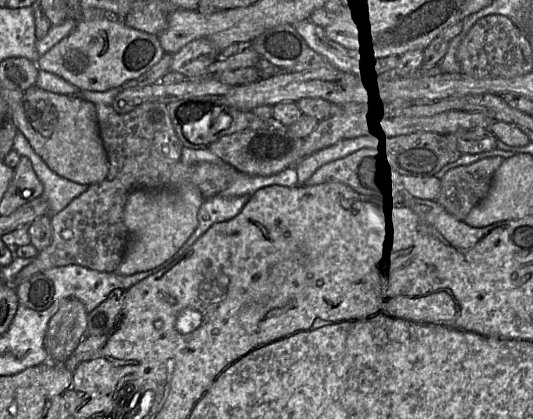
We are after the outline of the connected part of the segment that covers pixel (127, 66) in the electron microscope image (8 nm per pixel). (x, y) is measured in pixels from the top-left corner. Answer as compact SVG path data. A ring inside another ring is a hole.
M122 20L78 21L73 32L35 63L39 71L53 73L80 90L106 91L144 74L165 54L156 35L128 27Z

